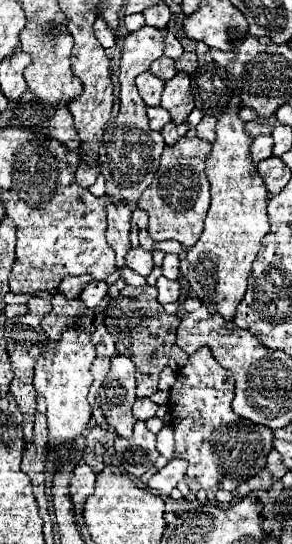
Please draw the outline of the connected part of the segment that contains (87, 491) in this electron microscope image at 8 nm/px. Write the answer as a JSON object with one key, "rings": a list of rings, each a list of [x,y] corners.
{"rings":[[[79,463],[71,475],[71,485],[69,485],[71,501],[73,501],[77,515],[81,515],[81,507],[85,499],[93,493],[93,487],[95,487],[95,471],[89,465]]]}

